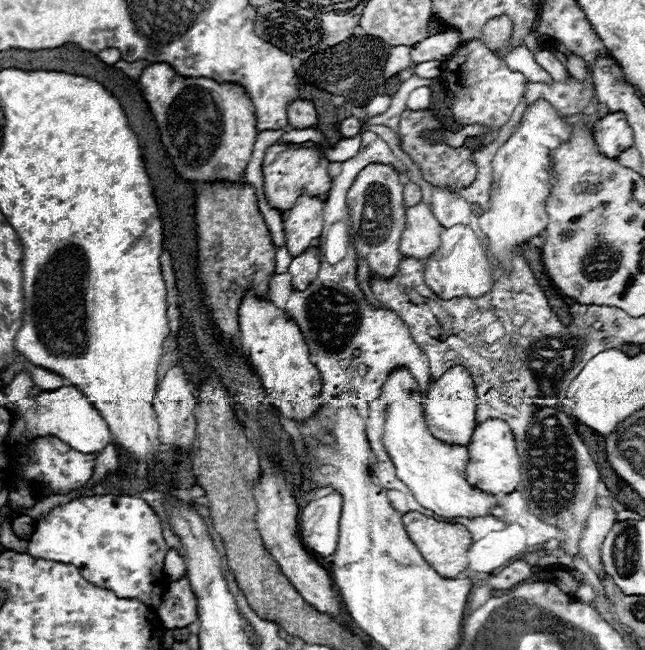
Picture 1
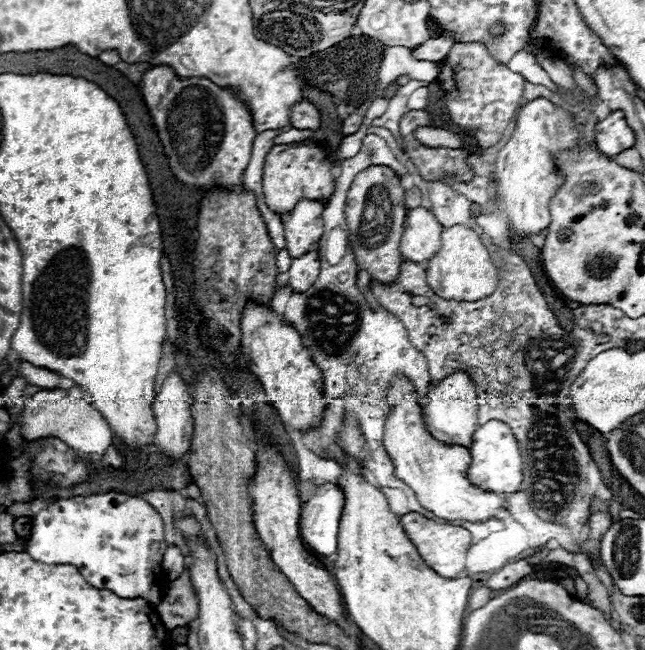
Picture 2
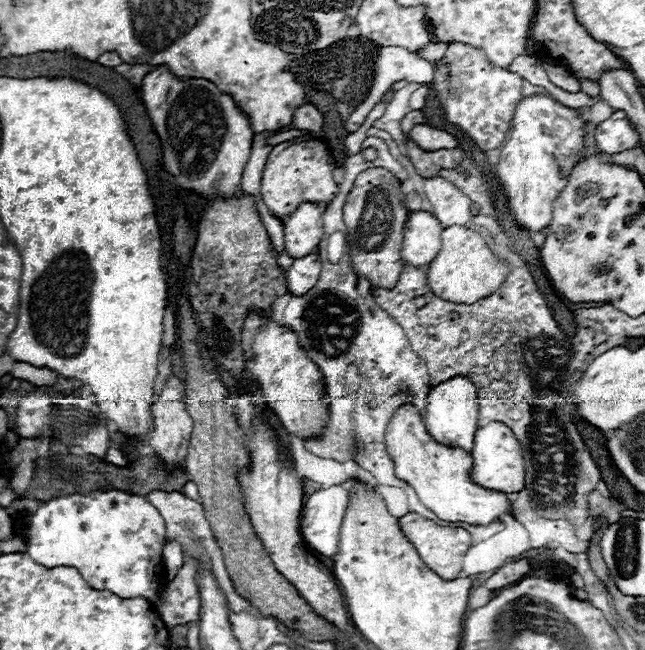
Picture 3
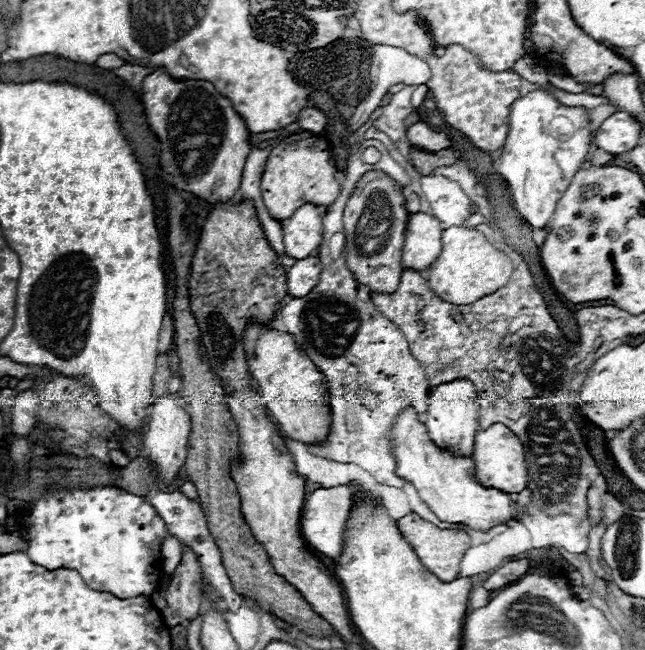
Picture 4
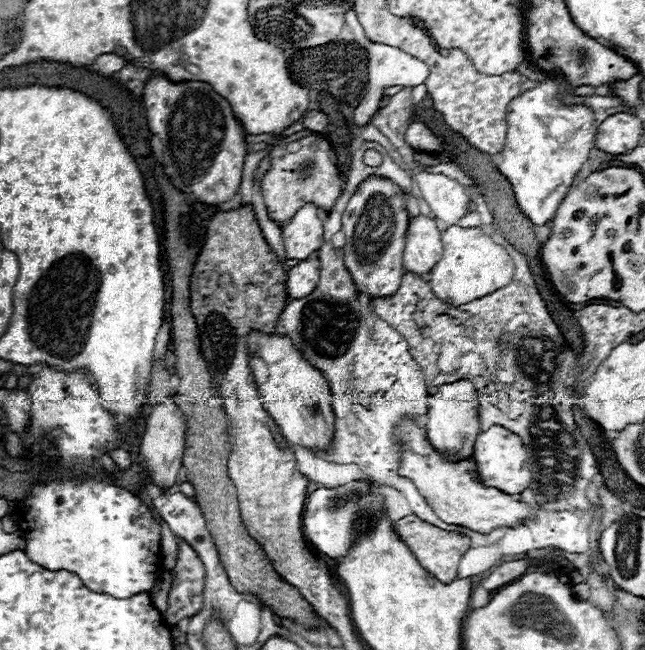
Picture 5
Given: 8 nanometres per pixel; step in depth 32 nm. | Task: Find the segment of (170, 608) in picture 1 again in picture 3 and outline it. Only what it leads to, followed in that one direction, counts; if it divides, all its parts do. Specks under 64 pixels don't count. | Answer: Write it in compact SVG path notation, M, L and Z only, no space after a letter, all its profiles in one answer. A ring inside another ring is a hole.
M184 554L184 564L172 582L162 590L164 606L158 608L160 618L168 628L198 620L200 614L200 590L196 586L198 562L194 556Z

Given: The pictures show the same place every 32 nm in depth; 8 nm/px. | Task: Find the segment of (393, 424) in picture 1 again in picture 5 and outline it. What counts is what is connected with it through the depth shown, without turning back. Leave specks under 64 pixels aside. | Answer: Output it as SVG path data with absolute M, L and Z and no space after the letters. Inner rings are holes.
M406 422L402 426L400 440L404 446L400 476L406 476L416 484L420 494L428 500L428 504L444 522L458 524L480 534L490 534L496 528L512 528L516 524L524 524L526 520L536 518L534 510L526 502L516 500L512 494L506 494L502 490L484 486L474 460L450 462L434 452L426 438L426 430L420 430L414 422Z

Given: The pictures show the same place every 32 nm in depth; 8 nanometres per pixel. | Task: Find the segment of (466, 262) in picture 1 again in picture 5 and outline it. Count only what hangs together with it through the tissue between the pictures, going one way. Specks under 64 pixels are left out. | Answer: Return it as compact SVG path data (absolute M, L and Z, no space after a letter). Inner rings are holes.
M450 226L448 230L442 232L442 244L444 244L442 260L432 268L432 272L426 278L430 290L442 302L450 306L468 304L470 300L478 300L506 286L512 280L514 262L510 254L500 244L496 244L488 234L484 234L478 226L476 228Z

